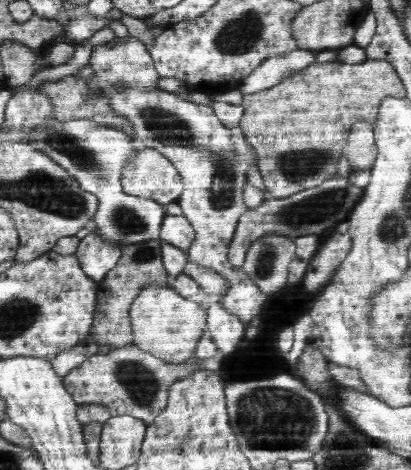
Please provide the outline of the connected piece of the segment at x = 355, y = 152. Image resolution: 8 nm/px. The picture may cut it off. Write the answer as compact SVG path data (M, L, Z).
M357 122L351 128L351 136L345 148L345 156L353 160L353 169L365 170L373 166L378 148L375 148L374 125L369 122Z

